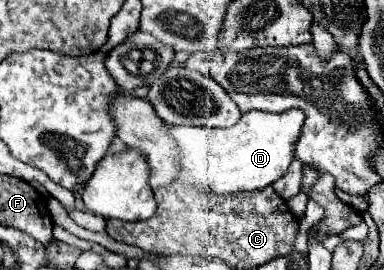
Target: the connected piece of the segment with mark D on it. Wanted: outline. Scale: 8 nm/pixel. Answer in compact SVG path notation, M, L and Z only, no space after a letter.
M287 110L281 114L245 112L239 122L229 128L205 126L173 126L171 136L181 148L181 172L177 180L185 184L205 184L217 194L262 190L271 186L287 172L293 160L293 144L301 134L305 114L301 110Z

